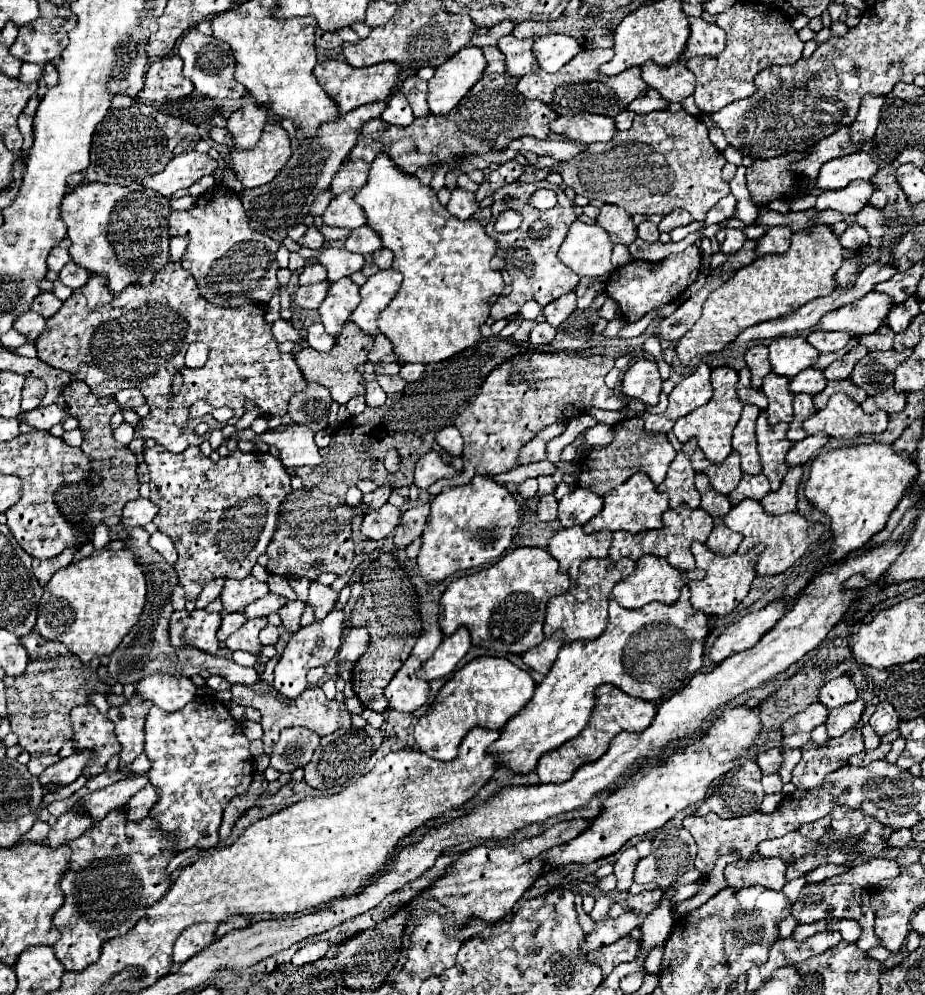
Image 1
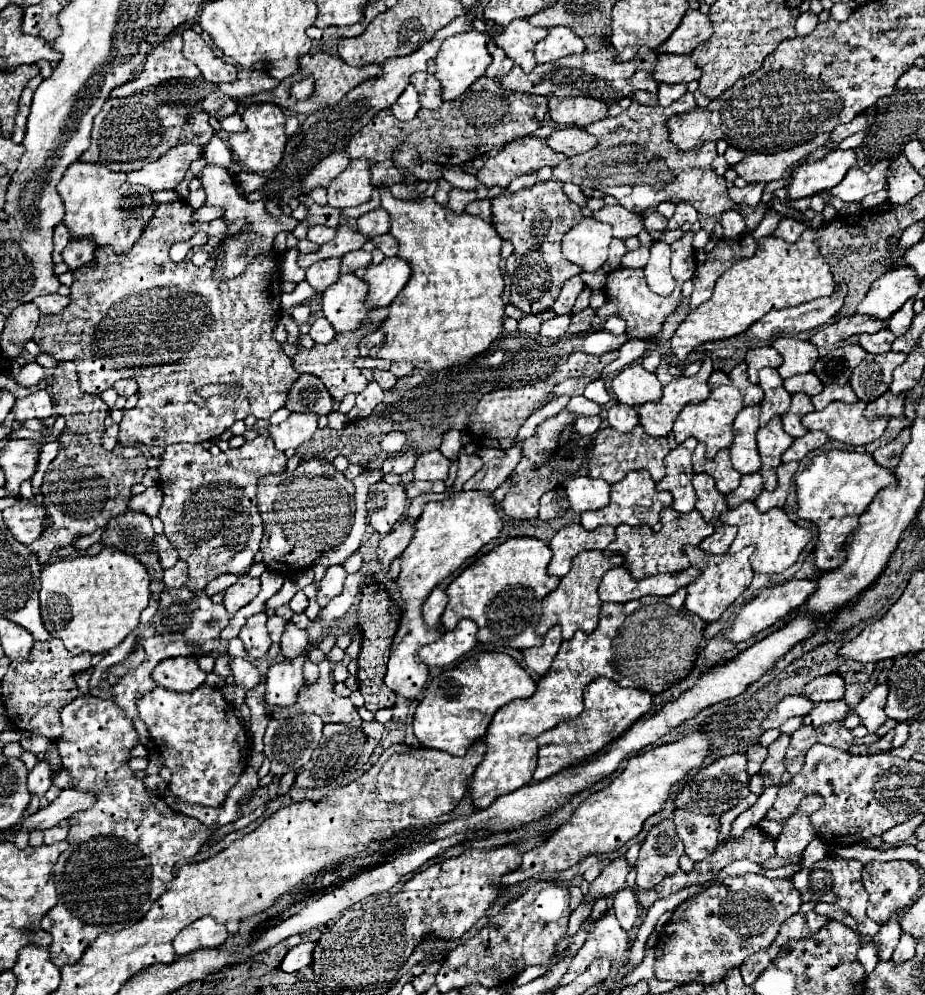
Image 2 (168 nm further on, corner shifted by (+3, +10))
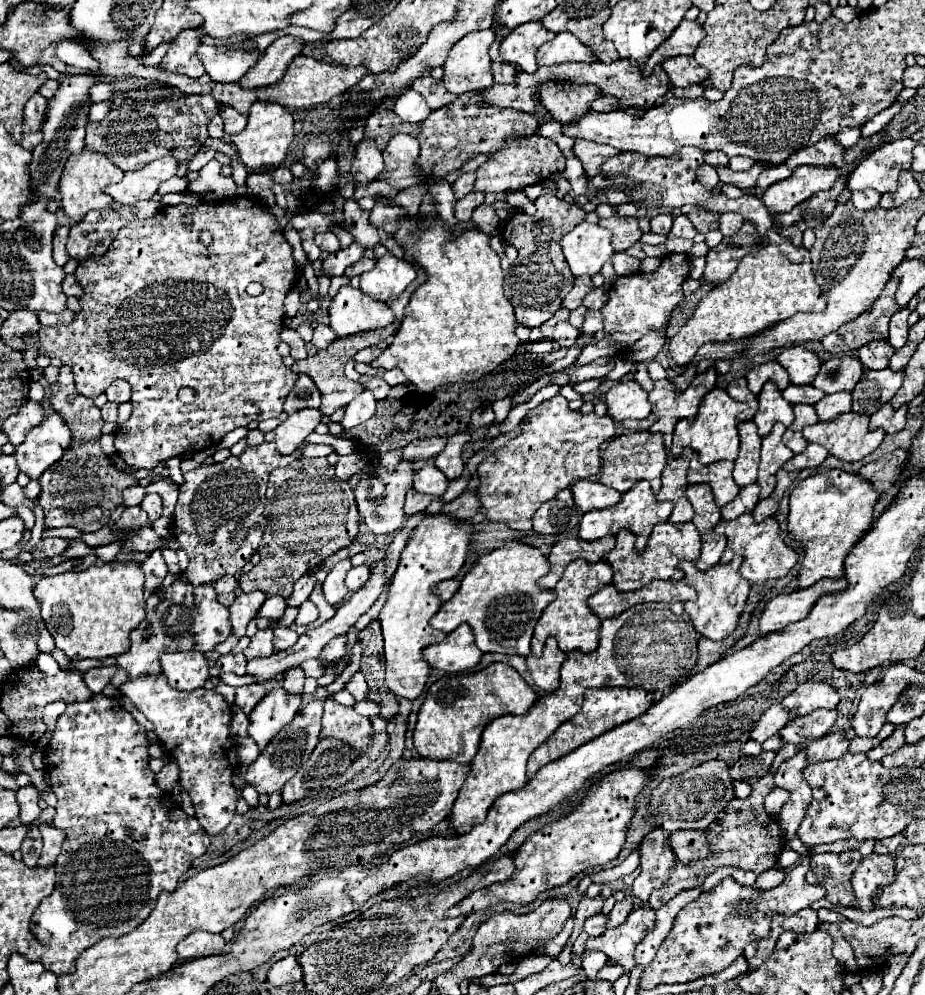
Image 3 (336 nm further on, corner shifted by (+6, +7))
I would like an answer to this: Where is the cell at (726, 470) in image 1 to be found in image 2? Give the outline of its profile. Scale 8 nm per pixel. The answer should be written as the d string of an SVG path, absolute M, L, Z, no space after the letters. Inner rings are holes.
M699 443L693 451L693 473L711 475L723 495L733 491L741 479L741 473L729 461L729 449L721 449L713 459L707 459L703 443Z

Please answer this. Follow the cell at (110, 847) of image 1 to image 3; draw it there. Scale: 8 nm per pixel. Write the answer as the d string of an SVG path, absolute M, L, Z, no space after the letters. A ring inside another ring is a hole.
M96 694L86 702L68 704L46 746L46 772L50 776L50 788L58 798L54 826L66 832L66 840L54 864L60 882L36 908L30 930L40 944L48 946L40 962L58 976L74 972L80 952L102 938L118 938L142 924L152 912L158 894L162 890L174 892L180 876L210 846L210 836L200 822L188 816L168 792L156 786L156 774L148 766L148 746L146 728L118 700L104 694ZM124 864L138 864L138 876L120 876L126 868Z

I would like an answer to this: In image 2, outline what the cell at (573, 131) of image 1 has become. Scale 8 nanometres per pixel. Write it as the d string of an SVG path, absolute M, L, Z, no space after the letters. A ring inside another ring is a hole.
M567 97L549 99L549 115L559 125L587 127L595 121L607 119L607 105L593 97Z

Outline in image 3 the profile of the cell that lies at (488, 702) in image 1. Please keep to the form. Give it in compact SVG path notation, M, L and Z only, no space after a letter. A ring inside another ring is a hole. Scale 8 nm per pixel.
M494 662L474 674L444 676L436 680L426 694L414 728L414 748L422 758L452 760L470 764L478 752L482 730L500 716L524 714L538 700L536 692L508 664Z

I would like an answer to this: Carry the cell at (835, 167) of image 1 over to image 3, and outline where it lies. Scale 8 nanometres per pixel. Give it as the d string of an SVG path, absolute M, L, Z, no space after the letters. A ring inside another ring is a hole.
M798 166L792 178L780 180L762 194L762 204L770 214L790 212L796 204L808 200L820 190L828 190L834 186L838 178L836 168L820 168L820 166Z

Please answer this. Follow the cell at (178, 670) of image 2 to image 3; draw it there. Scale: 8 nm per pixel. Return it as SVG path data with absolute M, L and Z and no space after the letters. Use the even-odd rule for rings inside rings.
M166 652L160 660L164 676L176 690L192 692L210 678L208 660L200 652Z

